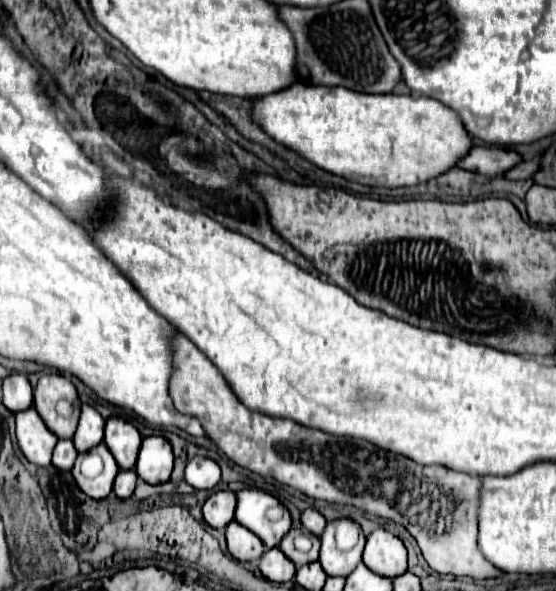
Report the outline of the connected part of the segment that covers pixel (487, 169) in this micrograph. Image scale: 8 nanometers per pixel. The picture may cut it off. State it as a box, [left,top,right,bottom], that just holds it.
[456,146,520,176]

